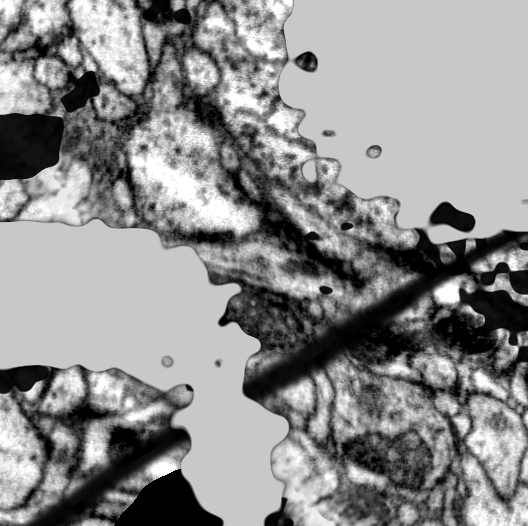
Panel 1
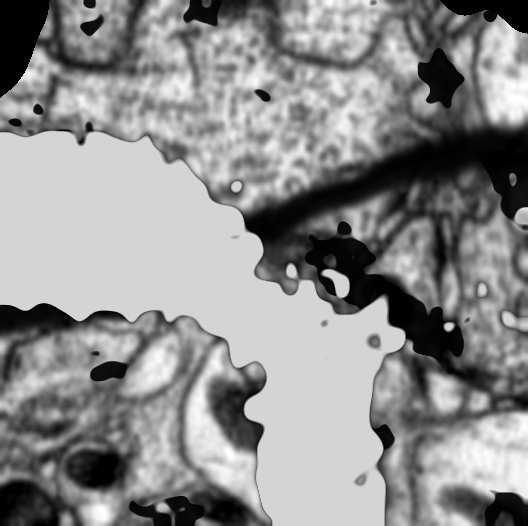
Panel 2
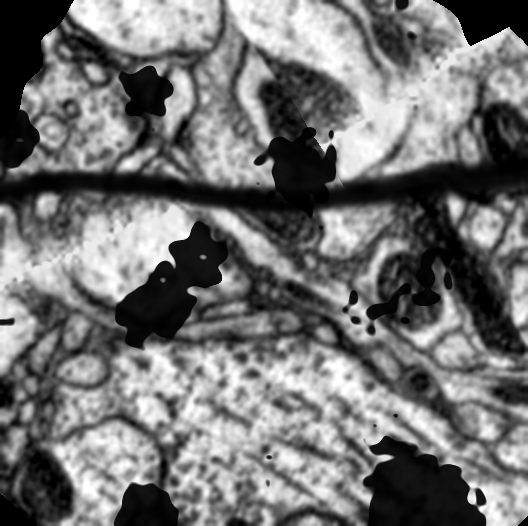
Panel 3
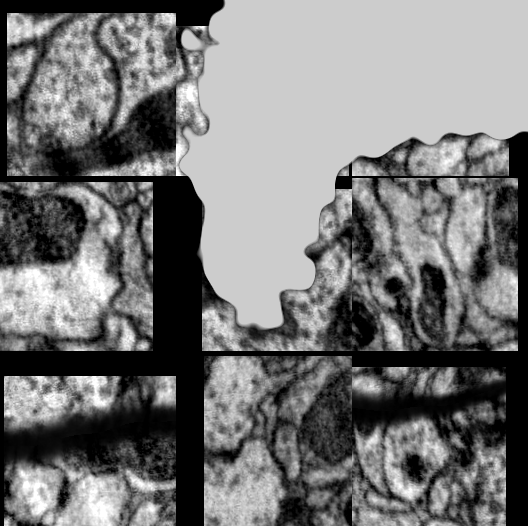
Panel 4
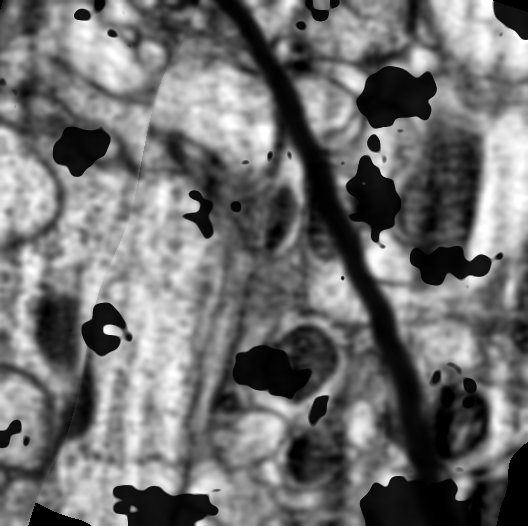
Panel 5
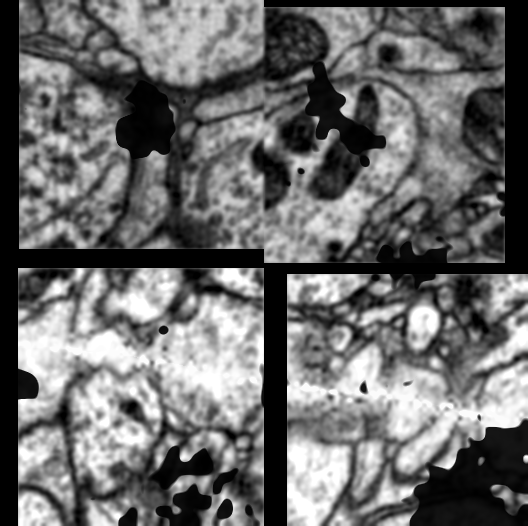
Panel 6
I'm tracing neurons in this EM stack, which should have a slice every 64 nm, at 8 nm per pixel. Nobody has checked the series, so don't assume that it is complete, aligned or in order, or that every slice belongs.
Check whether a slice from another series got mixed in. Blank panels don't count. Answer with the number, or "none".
6

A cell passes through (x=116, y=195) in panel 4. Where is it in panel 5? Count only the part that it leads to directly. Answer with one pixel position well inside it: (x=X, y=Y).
(x=421, y=61)

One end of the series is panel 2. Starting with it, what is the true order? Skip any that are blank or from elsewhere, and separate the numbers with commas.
2, 3, 1, 5, 4

